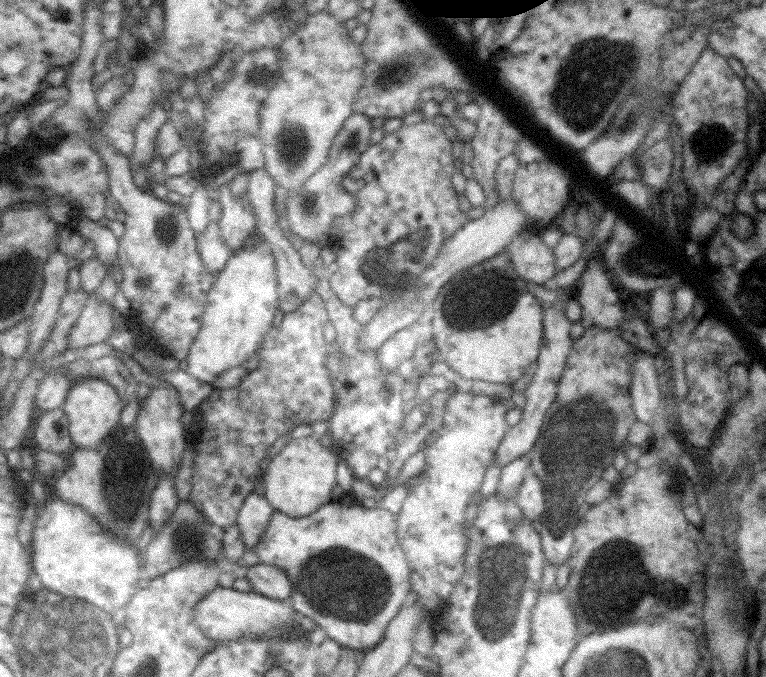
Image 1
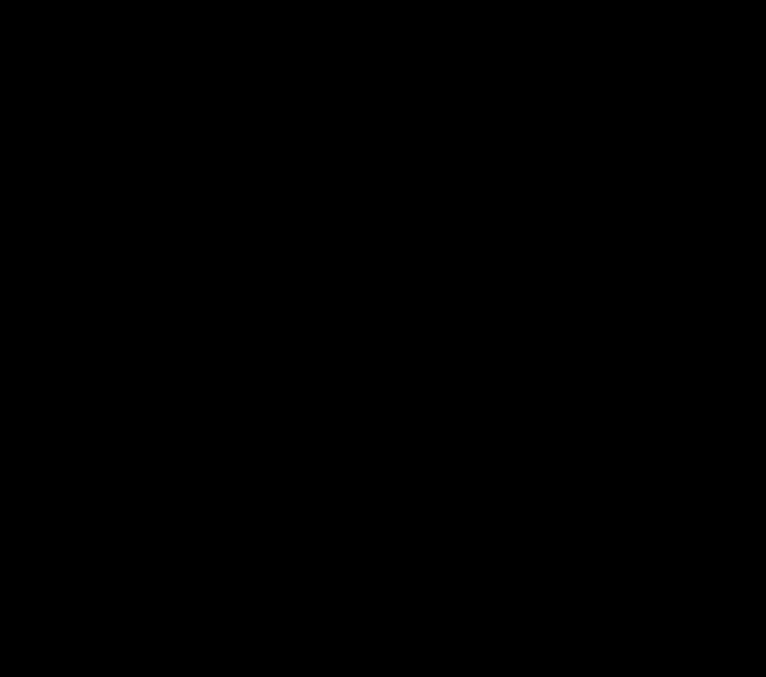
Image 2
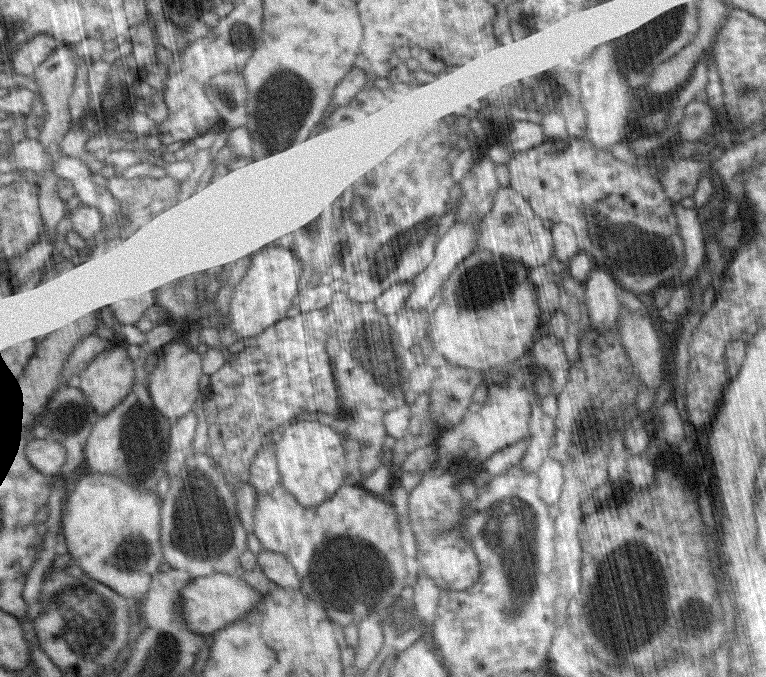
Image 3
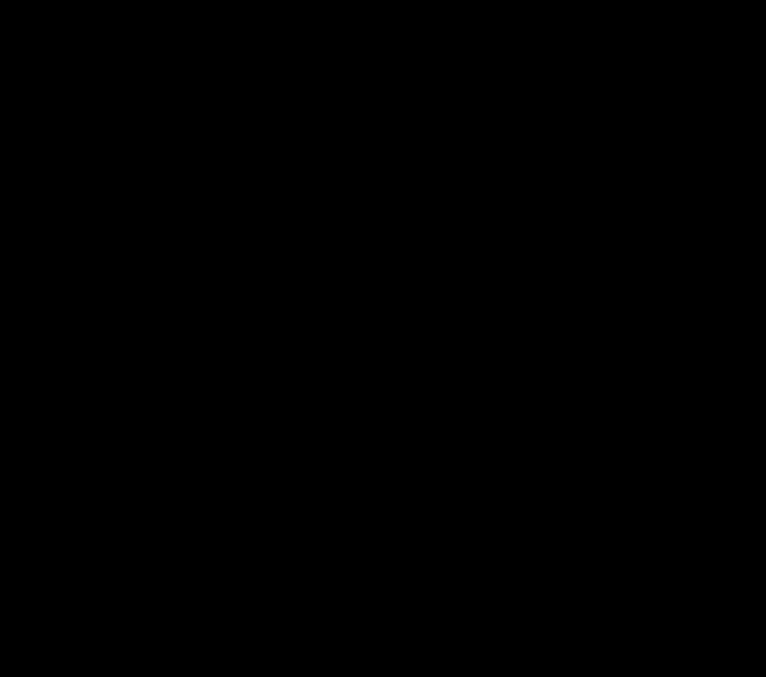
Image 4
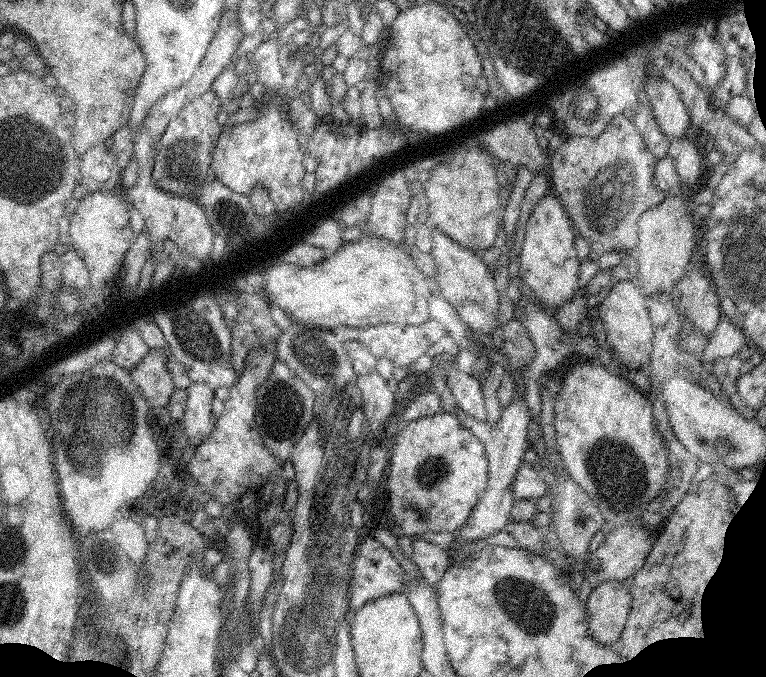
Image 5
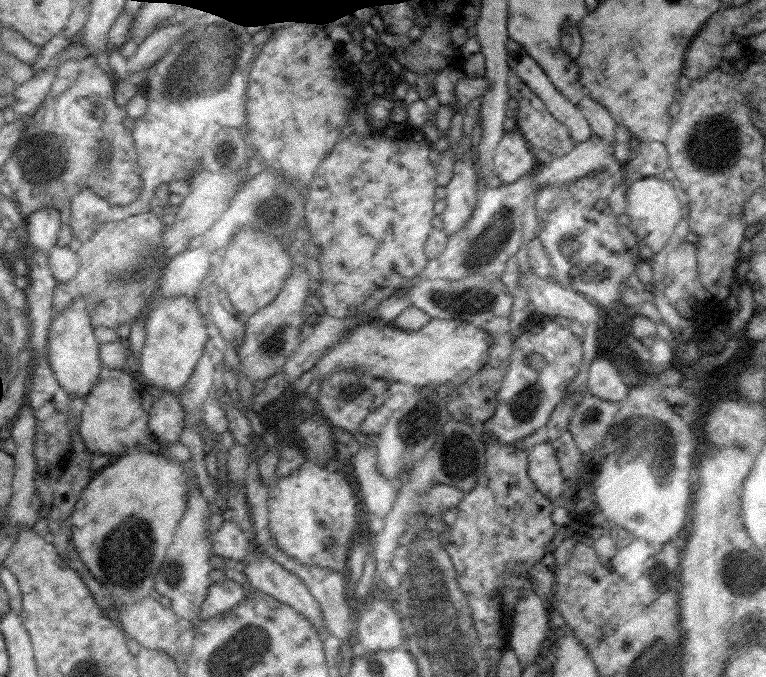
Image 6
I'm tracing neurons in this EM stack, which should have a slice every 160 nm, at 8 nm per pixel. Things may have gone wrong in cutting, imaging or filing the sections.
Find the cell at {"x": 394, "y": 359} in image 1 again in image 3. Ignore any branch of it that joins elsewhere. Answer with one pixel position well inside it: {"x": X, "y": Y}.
{"x": 410, "y": 327}

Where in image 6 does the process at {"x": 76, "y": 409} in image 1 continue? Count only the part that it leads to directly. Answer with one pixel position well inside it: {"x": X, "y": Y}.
{"x": 73, "y": 351}

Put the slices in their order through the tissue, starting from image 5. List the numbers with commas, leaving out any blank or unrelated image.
5, 6, 3, 1

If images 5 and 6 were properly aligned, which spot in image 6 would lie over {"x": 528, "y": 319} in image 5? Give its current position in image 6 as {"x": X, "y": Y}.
{"x": 204, "y": 381}

